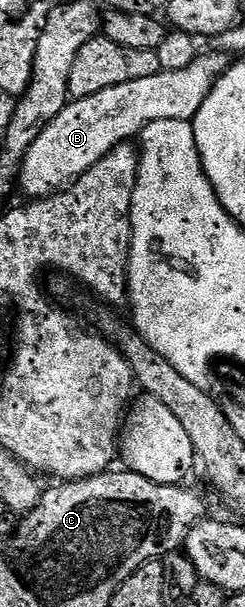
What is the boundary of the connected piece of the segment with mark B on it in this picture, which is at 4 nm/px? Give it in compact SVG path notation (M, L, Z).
M214 50L211 56L202 52L184 70L160 71L150 78L109 87L86 99L73 99L29 148L22 163L19 189L30 200L58 195L102 161L112 149L133 141L152 123L193 121L227 67L227 57L221 51Z

